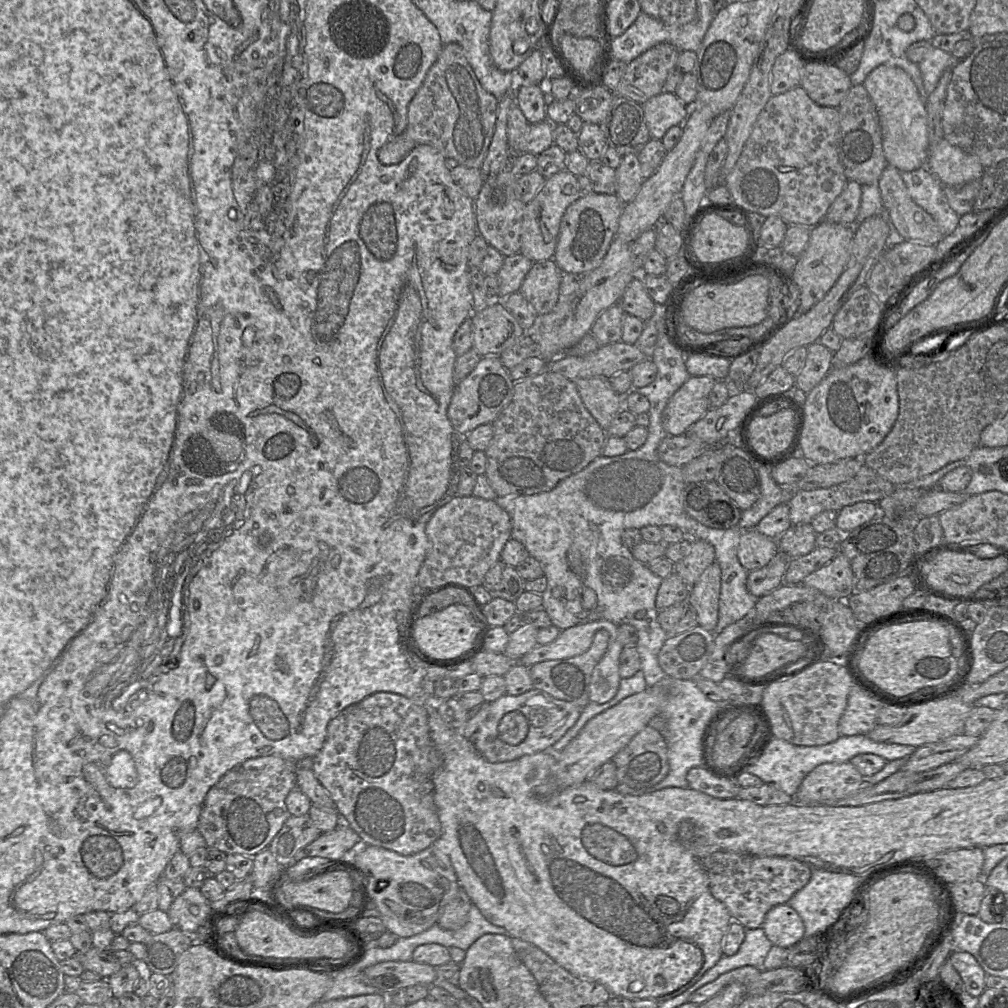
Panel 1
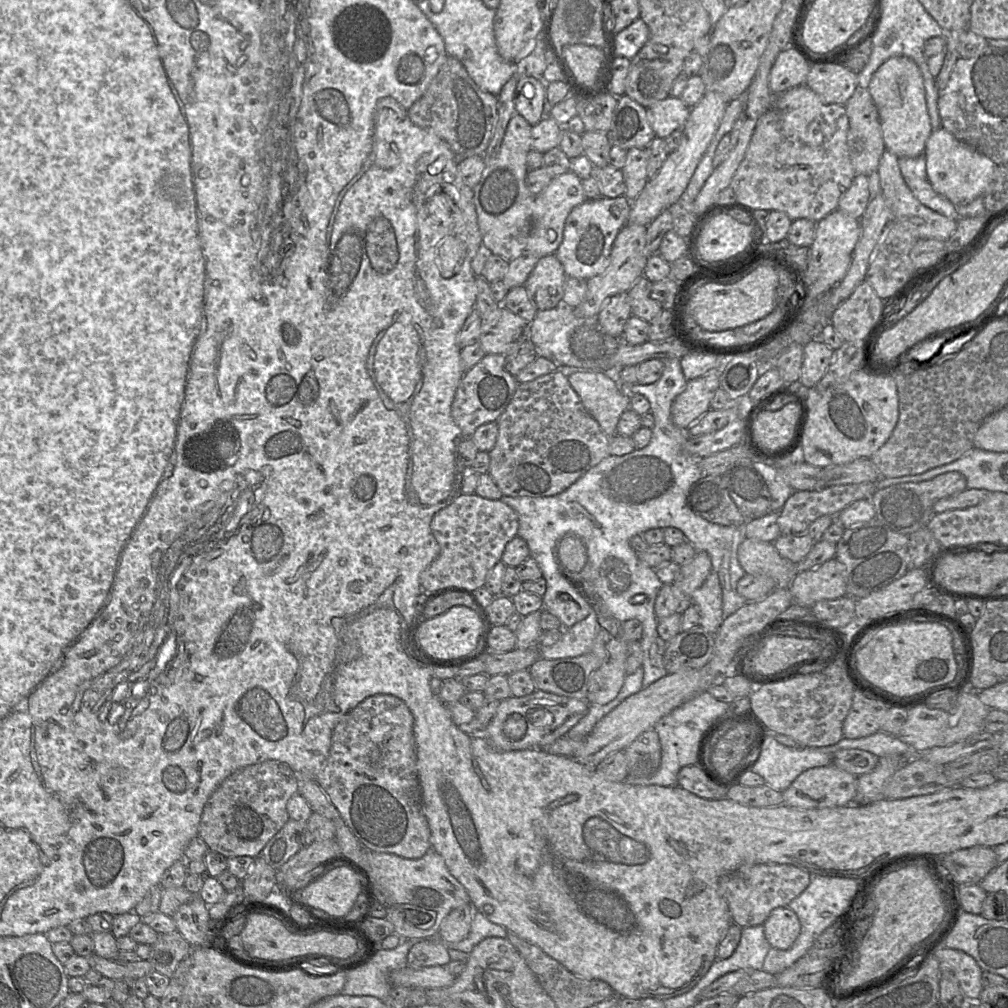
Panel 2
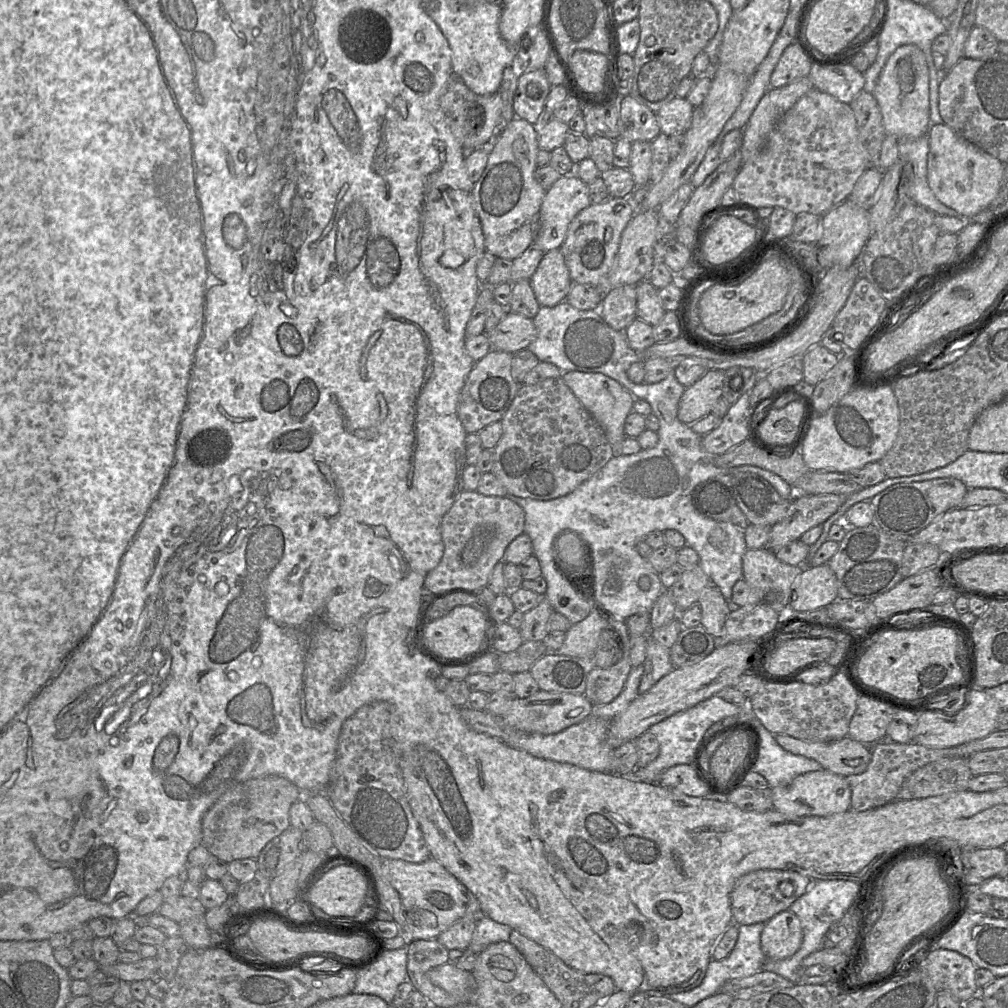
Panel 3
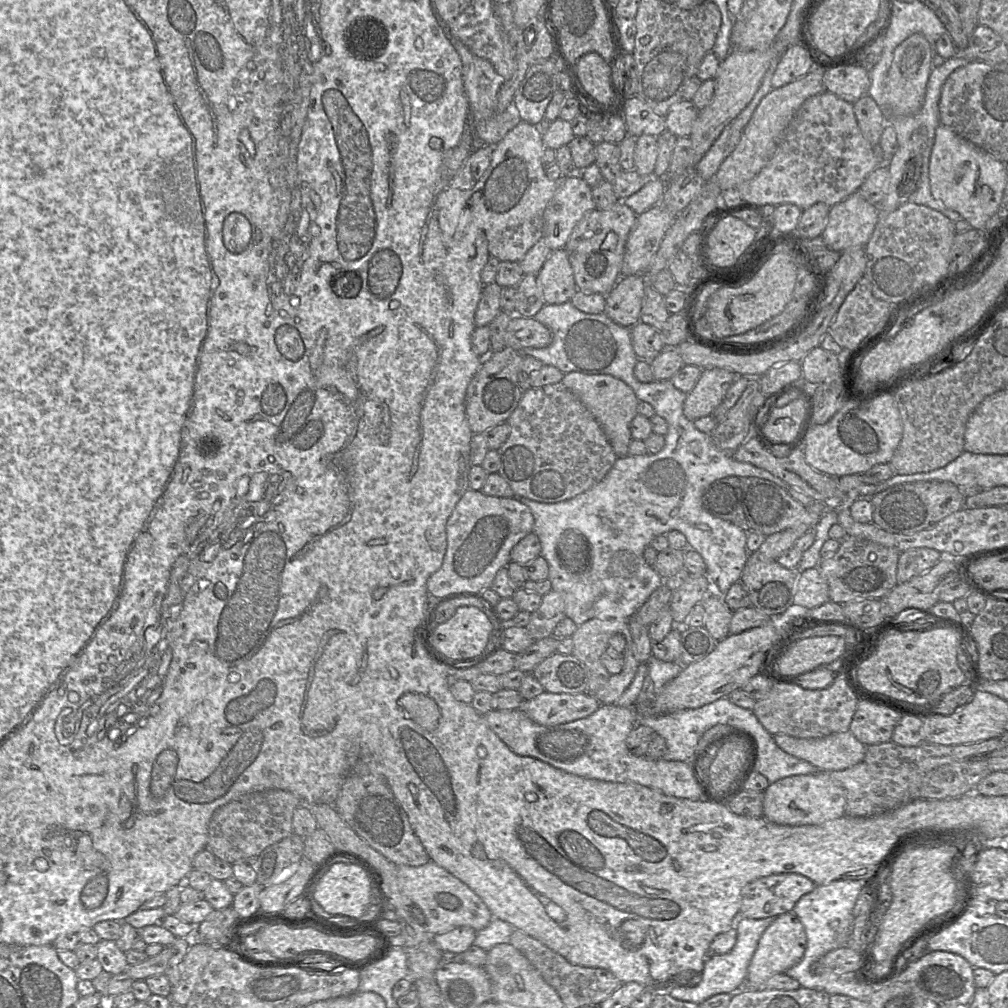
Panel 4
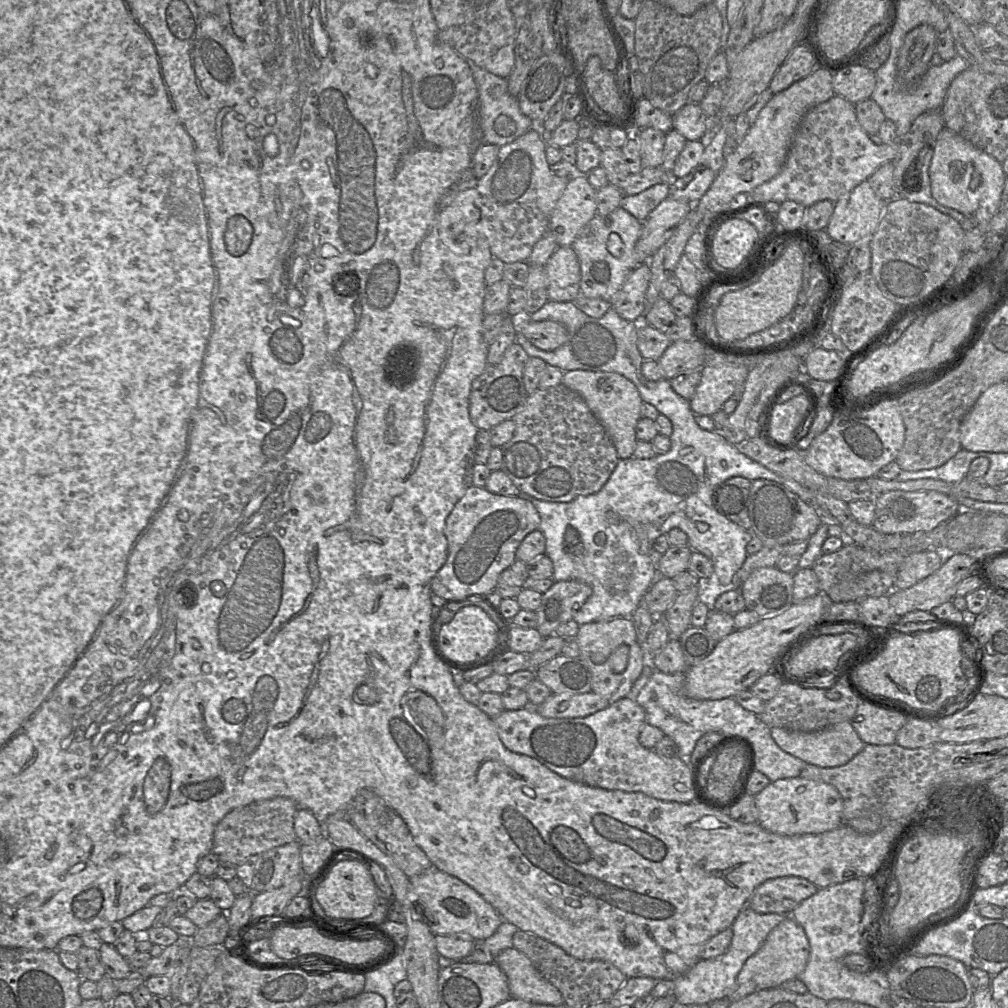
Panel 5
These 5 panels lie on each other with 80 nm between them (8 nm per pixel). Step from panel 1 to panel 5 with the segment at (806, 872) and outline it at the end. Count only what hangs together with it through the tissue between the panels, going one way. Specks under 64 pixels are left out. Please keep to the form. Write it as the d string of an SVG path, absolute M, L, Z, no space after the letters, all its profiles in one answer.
M796 876L769 879L754 890L747 906L759 914L791 915L802 901L818 889L807 879Z

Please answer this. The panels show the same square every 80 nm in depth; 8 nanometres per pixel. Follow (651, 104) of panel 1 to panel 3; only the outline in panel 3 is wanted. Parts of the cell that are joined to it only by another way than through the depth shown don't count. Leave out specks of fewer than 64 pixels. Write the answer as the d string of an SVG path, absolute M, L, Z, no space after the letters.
M675 97L656 112L662 134L673 136L684 134L689 128L694 107L686 98Z

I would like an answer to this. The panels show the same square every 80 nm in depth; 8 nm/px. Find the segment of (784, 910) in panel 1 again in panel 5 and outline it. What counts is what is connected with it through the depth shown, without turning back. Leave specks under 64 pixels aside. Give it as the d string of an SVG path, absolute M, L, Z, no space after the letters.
M791 915L780 922L767 936L760 949L743 965L737 989L728 997L730 1003L763 989L778 988L784 982L797 978L805 969L810 956L810 944L803 927Z

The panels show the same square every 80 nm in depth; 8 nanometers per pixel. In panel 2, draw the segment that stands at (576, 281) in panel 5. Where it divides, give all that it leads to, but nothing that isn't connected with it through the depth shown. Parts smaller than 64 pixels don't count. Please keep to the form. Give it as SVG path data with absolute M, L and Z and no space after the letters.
M555 254L539 258L525 284L538 311L550 310L562 303L567 275Z

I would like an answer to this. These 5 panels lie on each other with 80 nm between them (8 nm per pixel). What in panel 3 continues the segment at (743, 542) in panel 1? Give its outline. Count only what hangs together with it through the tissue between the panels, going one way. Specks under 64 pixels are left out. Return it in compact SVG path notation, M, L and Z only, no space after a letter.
M767 548L747 549L742 558L742 579L757 592L757 604L768 605L779 613L787 606L793 585L802 568L804 566L791 566L781 562Z

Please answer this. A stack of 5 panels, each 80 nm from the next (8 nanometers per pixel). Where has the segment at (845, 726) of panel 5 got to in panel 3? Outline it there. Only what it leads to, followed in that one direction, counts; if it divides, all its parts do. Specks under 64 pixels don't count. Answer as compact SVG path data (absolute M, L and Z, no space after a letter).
M788 735L774 738L784 750L815 760L824 770L843 777L863 773L872 759L871 749L848 735L827 742L807 742Z

